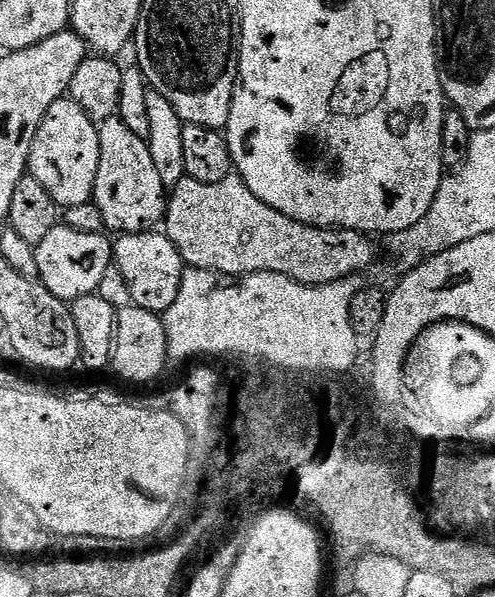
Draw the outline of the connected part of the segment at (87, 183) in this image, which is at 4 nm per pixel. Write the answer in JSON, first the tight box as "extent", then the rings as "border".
{"extent":[28,112,100,205],"border":[[[74,112],[73,121],[49,115],[38,127],[30,147],[28,176],[35,178],[49,193],[54,205],[89,205],[96,182],[100,157],[98,126],[84,113]]]}

